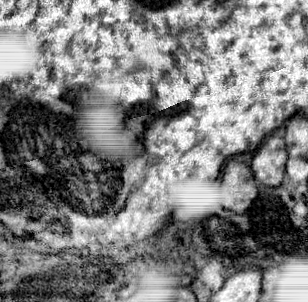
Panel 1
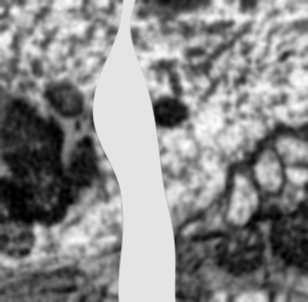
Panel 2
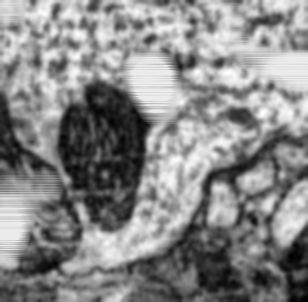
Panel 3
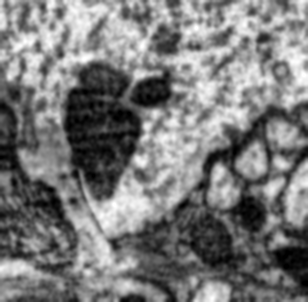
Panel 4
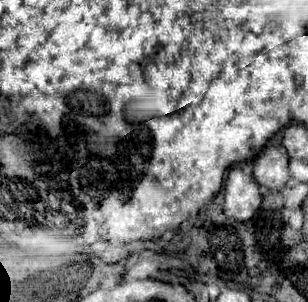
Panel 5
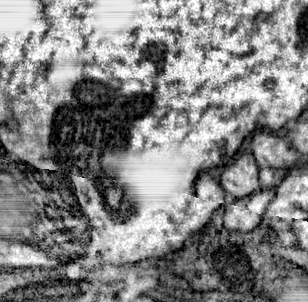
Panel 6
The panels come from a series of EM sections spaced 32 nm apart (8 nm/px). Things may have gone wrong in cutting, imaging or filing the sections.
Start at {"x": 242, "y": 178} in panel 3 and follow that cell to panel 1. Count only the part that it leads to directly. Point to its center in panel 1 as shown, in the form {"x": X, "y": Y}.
{"x": 268, "y": 163}

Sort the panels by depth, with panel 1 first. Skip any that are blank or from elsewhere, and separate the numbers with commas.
1, 2, 5, 4, 6, 3

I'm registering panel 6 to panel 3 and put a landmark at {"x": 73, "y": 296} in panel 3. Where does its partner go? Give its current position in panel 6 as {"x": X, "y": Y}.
{"x": 90, "y": 296}

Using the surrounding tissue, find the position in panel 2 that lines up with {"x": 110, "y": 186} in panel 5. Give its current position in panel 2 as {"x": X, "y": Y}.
{"x": 59, "y": 198}

